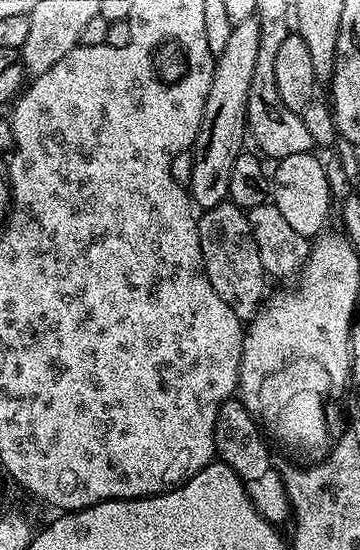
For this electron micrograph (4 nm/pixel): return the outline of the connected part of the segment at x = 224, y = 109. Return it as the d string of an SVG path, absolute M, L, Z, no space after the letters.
M254 16L237 21L233 25L224 52L214 61L211 89L208 90L207 102L204 103L203 121L200 122L199 133L192 145L194 161L192 162L192 182L189 186L191 201L199 209L214 208L217 204L227 203L230 191L228 178L232 178L232 166L236 158L244 151L245 140L248 140L246 126L246 107L248 106L248 90L252 90L252 78L256 74L256 58L260 54L260 26Z

